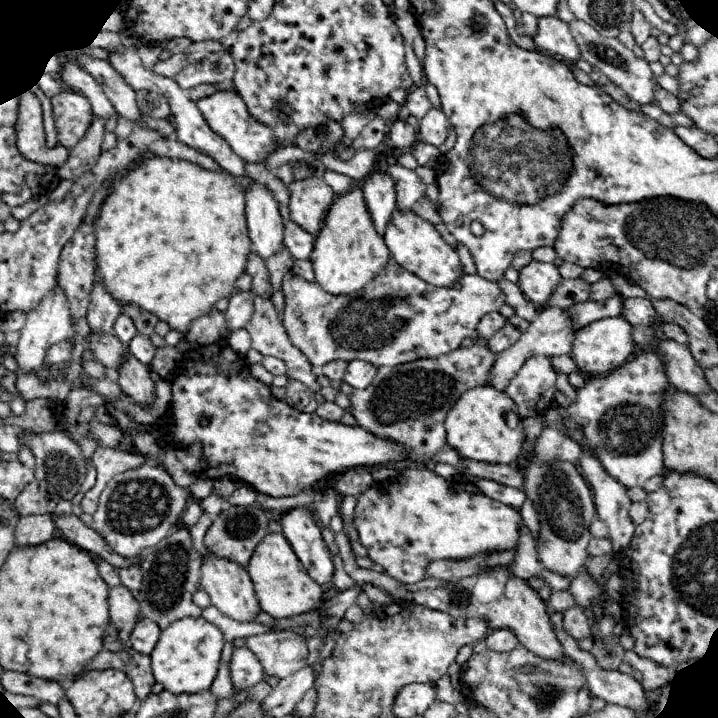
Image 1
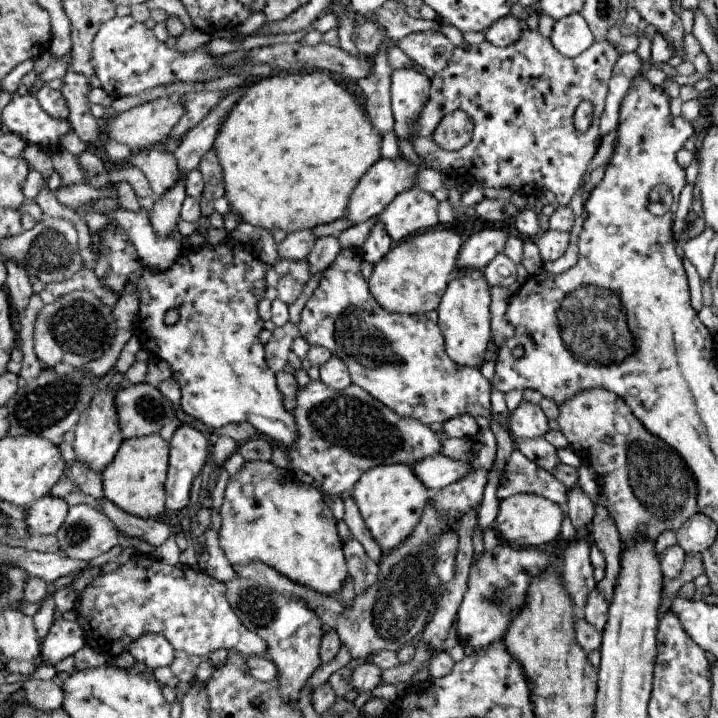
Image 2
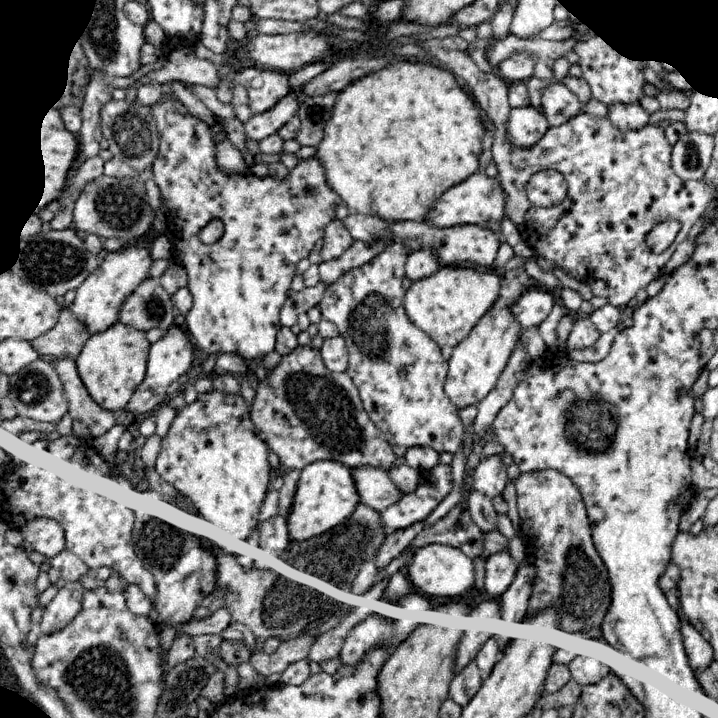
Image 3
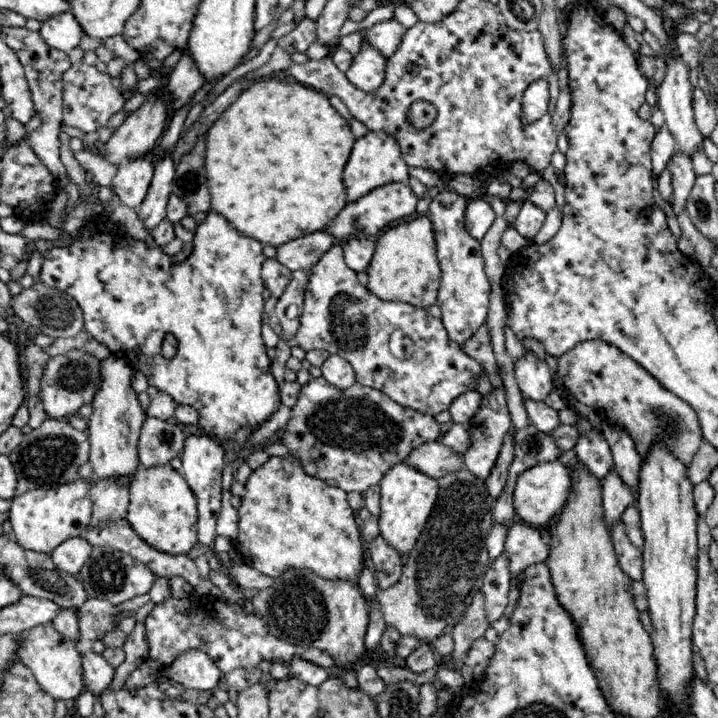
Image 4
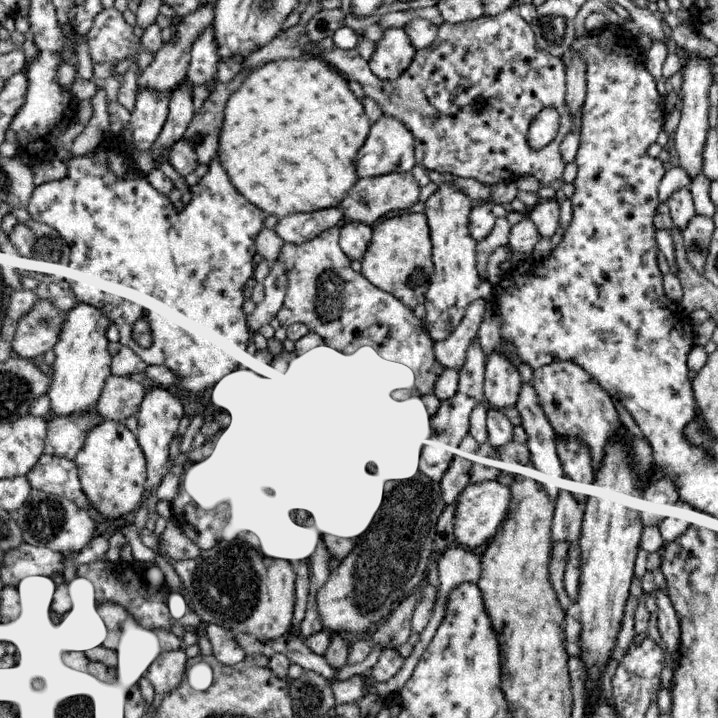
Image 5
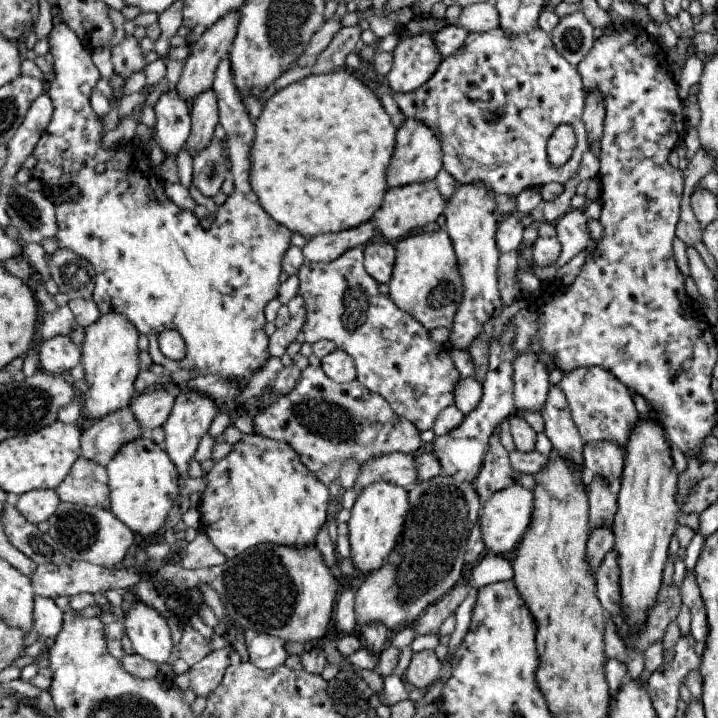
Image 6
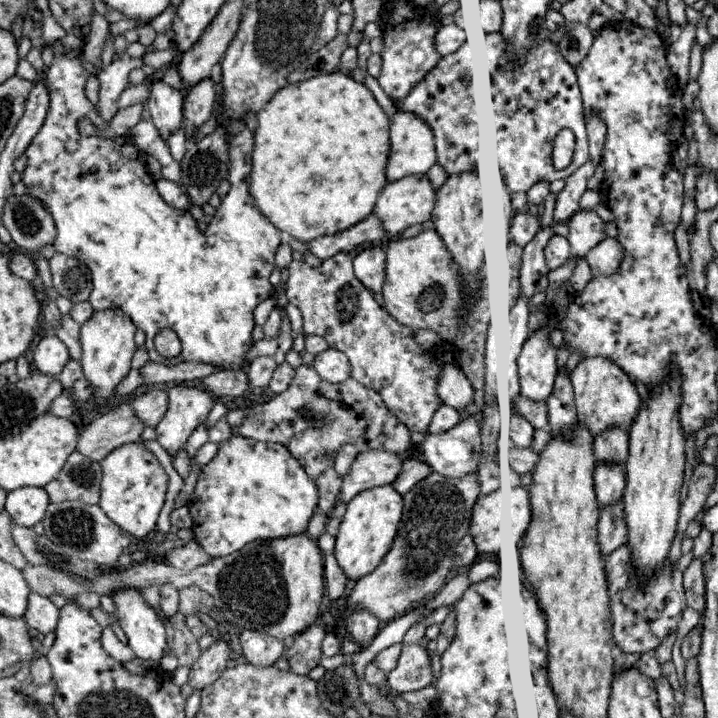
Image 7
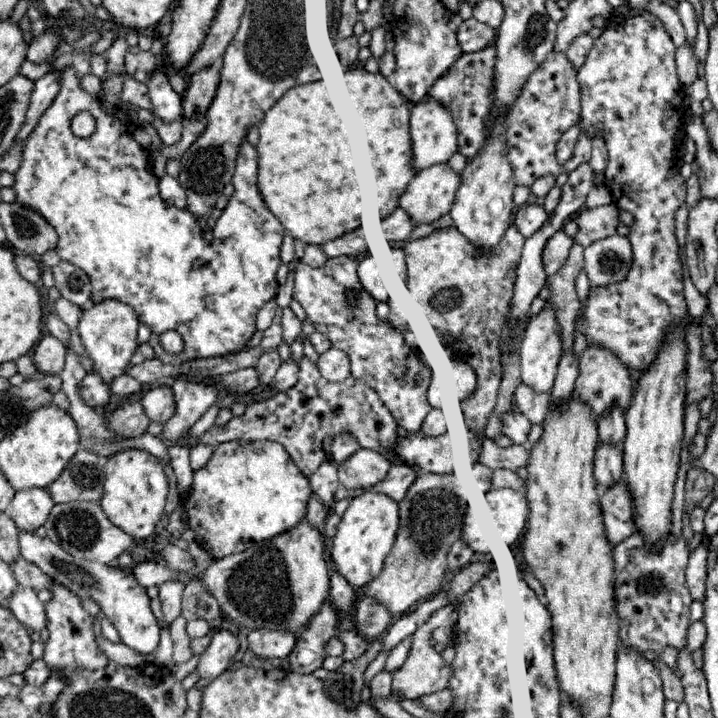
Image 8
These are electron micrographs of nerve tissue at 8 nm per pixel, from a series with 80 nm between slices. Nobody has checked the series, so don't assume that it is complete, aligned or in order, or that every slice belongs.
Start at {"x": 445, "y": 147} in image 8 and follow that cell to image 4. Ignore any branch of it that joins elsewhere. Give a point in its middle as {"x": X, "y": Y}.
{"x": 376, "y": 161}

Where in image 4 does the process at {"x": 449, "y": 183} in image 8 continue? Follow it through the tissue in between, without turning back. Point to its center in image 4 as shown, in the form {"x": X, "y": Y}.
{"x": 378, "y": 209}

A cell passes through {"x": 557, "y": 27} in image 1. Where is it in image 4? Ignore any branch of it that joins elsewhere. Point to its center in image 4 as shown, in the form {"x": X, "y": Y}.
{"x": 684, "y": 176}

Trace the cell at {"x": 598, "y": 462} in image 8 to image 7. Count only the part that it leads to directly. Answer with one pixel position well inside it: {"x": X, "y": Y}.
{"x": 609, "y": 481}

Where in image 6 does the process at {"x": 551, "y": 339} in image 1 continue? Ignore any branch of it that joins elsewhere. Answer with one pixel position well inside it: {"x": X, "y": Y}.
{"x": 399, "y": 469}

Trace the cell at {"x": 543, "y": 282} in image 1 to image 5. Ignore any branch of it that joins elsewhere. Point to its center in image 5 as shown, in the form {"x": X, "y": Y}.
{"x": 501, "y": 390}

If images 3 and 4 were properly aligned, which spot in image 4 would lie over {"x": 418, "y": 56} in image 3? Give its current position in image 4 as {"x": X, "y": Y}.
{"x": 239, "y": 83}

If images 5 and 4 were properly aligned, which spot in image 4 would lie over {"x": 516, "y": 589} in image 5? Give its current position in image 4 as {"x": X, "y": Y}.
{"x": 584, "y": 559}

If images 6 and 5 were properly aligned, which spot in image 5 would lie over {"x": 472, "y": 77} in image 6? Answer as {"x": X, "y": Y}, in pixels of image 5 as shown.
{"x": 450, "y": 67}

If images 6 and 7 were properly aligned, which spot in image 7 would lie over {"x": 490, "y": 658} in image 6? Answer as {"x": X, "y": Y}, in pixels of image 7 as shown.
{"x": 478, "y": 659}

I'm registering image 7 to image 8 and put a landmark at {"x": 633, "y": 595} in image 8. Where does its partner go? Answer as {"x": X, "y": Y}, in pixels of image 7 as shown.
{"x": 630, "y": 597}

